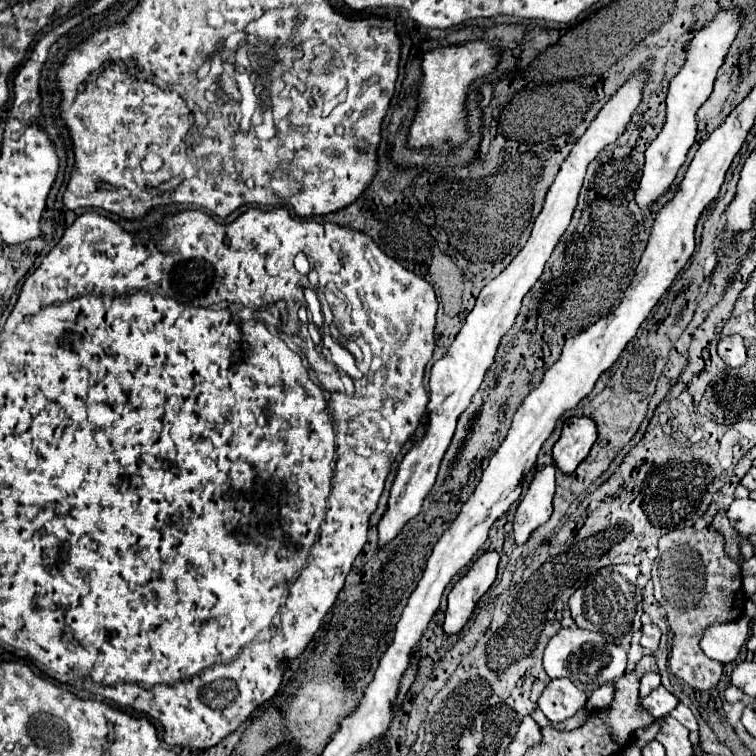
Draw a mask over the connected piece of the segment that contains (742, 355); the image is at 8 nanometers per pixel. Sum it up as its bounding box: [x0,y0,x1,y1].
[717,334,747,368]

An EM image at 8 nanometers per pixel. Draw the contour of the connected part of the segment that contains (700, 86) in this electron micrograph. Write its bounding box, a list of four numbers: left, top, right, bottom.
[635,10,741,210]

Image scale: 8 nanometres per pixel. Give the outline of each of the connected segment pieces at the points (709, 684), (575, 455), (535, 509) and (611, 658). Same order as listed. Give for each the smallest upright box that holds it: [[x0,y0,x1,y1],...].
[[653,528,745,690],[553,416,597,474],[513,464,555,546],[543,626,627,694]]

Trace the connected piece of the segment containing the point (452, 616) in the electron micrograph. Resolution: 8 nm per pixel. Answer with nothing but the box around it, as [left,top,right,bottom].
[445,552,499,634]

